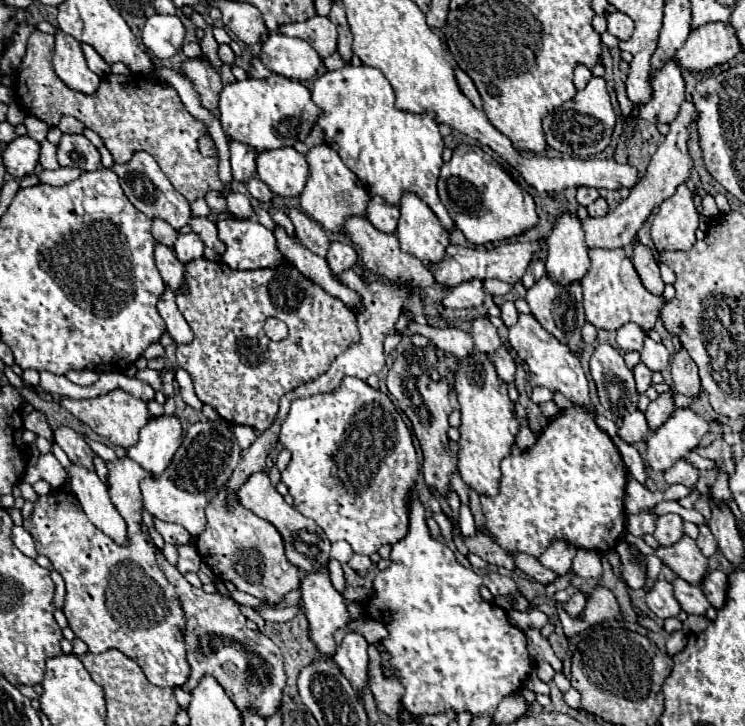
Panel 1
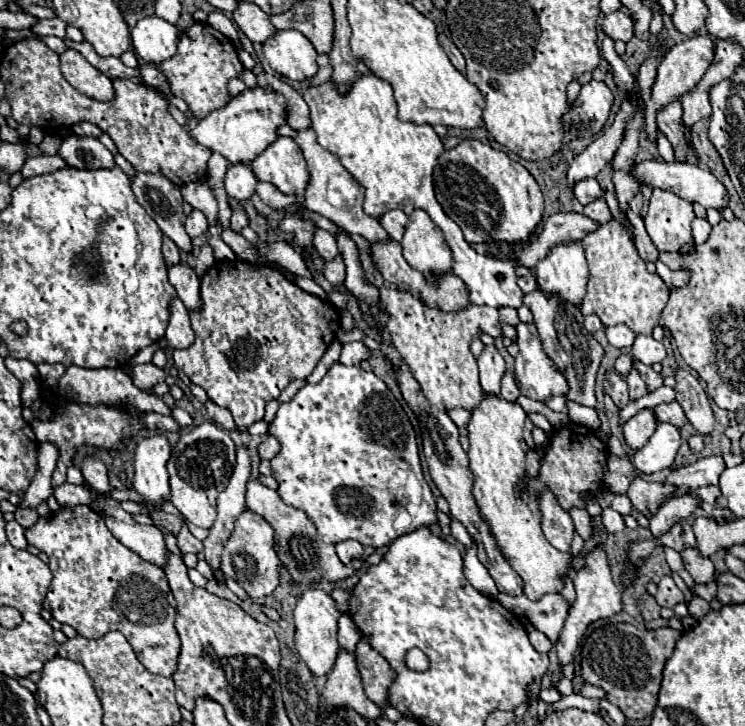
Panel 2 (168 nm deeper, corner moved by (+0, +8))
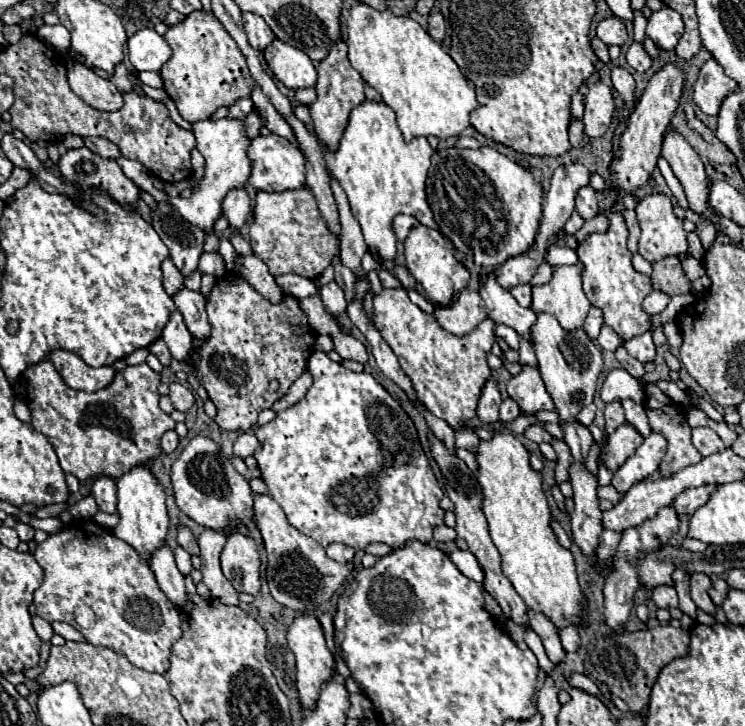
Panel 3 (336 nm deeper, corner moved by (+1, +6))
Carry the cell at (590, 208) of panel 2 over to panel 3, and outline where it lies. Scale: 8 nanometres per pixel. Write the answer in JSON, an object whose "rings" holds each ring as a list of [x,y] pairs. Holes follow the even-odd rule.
{"rings":[[[600,214],[600,216],[594,216],[592,220],[586,220],[586,224],[574,236],[576,236],[578,242],[582,242],[592,232],[606,232],[608,226],[610,226],[610,220],[604,214]]]}

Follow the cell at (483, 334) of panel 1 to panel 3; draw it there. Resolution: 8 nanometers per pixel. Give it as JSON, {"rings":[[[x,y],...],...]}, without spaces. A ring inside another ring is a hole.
{"rings":[[[488,380],[484,390],[482,390],[482,396],[480,396],[480,402],[478,402],[478,420],[482,424],[496,424],[498,422],[498,406],[500,406],[502,398],[500,398],[500,392],[498,392],[498,386],[494,380]]]}

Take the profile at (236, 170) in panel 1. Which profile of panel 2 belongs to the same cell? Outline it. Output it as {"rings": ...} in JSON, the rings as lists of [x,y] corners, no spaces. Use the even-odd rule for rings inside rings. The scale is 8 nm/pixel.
{"rings":[[[237,162],[227,168],[225,190],[237,202],[251,198],[255,194],[255,184],[257,184],[257,178],[249,162]]]}

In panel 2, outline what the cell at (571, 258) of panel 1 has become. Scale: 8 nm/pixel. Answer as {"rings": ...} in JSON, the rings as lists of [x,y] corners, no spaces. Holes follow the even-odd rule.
{"rings":[[[563,242],[551,248],[551,252],[535,266],[535,278],[539,288],[547,294],[559,294],[571,304],[581,304],[587,286],[587,258],[581,242]]]}

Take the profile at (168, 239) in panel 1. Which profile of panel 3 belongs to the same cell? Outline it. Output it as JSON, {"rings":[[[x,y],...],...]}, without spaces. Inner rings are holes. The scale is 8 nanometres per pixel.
{"rings":[[[164,260],[162,262],[162,272],[164,272],[164,290],[174,296],[178,290],[182,290],[184,286],[184,278],[182,274],[176,270],[176,266],[172,266],[172,260]]]}

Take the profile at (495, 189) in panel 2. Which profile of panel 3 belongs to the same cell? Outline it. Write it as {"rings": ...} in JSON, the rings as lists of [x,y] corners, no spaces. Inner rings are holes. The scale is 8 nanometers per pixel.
{"rings":[[[444,148],[432,156],[426,196],[438,230],[478,268],[496,268],[532,246],[542,218],[542,186],[496,148]]]}

